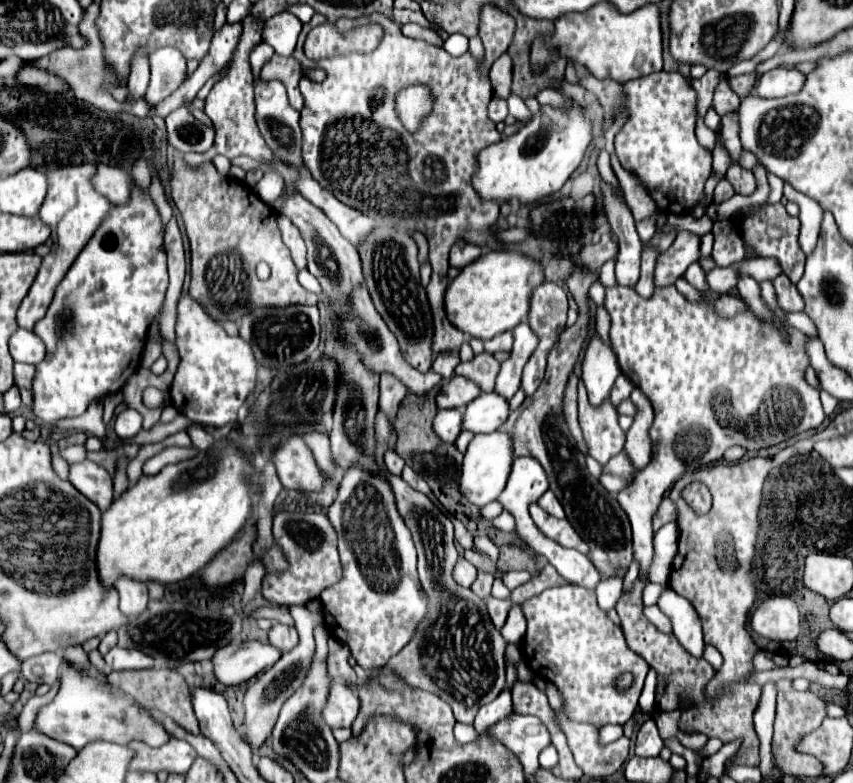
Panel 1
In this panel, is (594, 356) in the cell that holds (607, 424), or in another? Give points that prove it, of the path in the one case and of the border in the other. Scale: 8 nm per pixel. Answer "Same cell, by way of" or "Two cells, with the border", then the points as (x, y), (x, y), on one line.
Two cells, with the border (581, 380), (584, 382), (588, 394), (588, 401), (591, 403), (591, 406), (599, 407), (601, 404), (603, 404), (603, 402), (609, 400)

